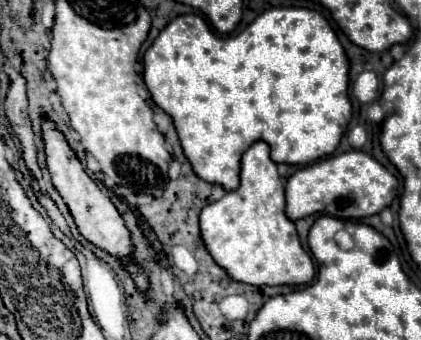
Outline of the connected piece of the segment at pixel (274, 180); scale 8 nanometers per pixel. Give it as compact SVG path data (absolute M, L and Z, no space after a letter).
M256 141L242 155L240 187L226 191L222 199L208 203L200 213L200 231L206 249L210 251L214 261L228 271L232 279L248 285L304 285L312 281L316 273L314 261L302 249L296 225L288 219L284 205L284 179L278 175L276 163L270 159L270 145L264 141Z

